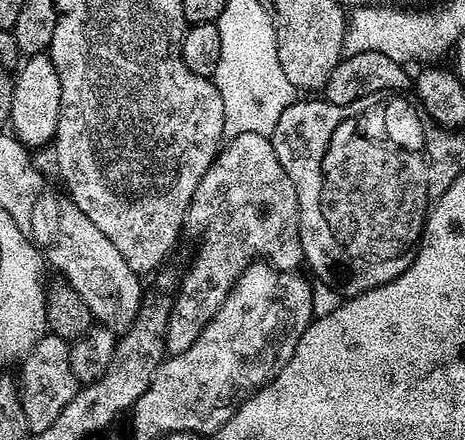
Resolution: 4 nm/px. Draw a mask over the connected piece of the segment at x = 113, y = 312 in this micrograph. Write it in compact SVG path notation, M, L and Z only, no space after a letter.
M66 206L58 216L58 241L50 252L49 259L63 272L65 283L71 284L84 298L91 317L99 325L110 328L115 334L129 330L142 305L144 287L139 273L124 262L124 254L108 242L108 238L92 223L92 218L79 208Z

